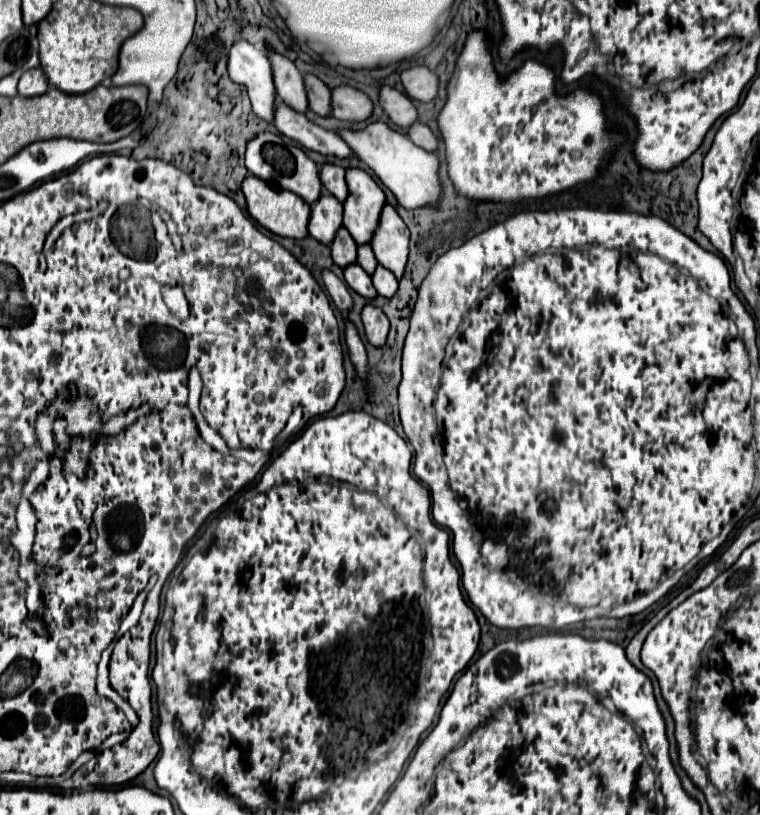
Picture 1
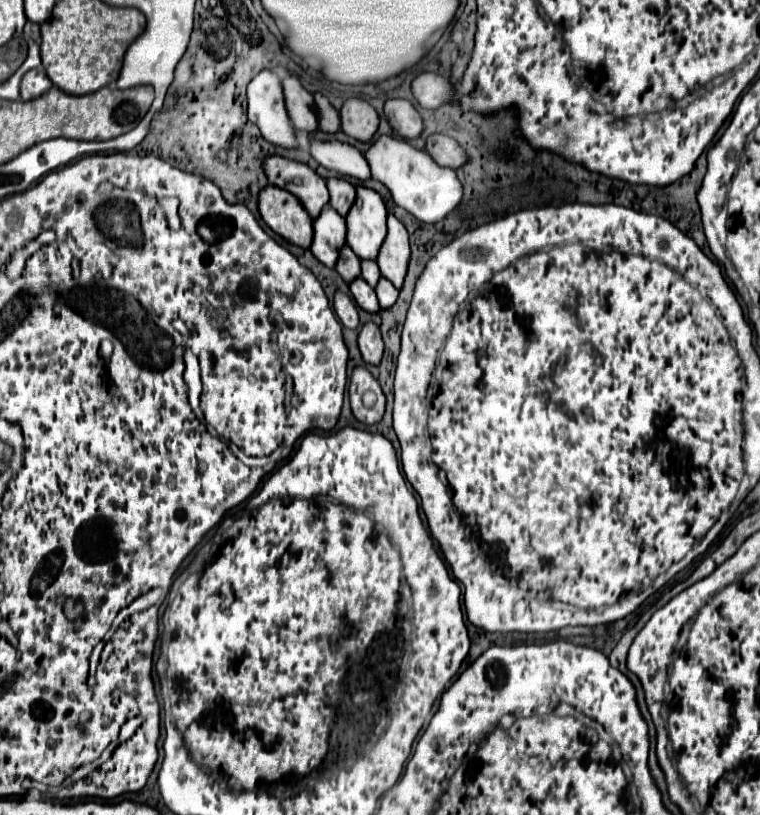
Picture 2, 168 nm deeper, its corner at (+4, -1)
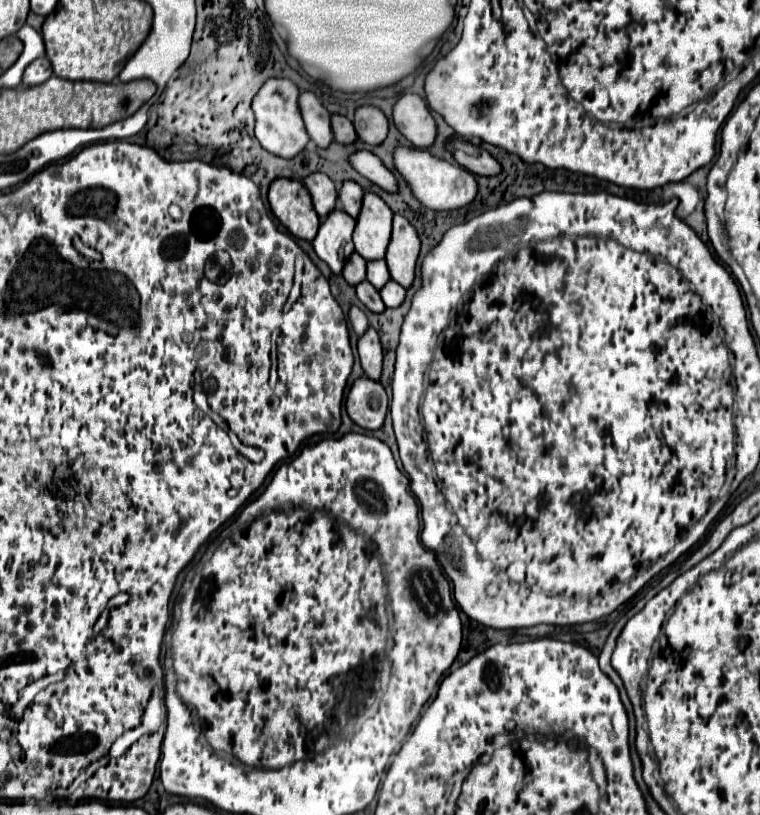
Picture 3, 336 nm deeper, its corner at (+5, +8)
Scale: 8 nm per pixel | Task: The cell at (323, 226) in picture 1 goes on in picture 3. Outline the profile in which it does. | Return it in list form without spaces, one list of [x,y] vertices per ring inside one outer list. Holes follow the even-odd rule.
[[[339,208],[329,212],[329,216],[319,226],[319,232],[313,240],[313,248],[333,274],[341,274],[345,260],[353,254],[353,228],[355,218],[351,218]]]

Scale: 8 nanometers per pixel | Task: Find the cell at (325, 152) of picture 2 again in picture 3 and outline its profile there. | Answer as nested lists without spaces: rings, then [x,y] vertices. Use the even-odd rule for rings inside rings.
[[[357,150],[349,156],[349,162],[351,166],[365,178],[369,178],[373,184],[379,184],[381,188],[389,190],[389,192],[395,192],[397,190],[397,182],[395,182],[395,176],[381,164],[381,160],[371,154],[369,150]]]

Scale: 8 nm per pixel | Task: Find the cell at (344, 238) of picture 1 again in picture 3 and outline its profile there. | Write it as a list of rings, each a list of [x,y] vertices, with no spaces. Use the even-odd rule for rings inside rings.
[[[353,252],[351,258],[345,262],[345,266],[343,266],[343,278],[351,286],[357,286],[357,282],[365,280],[365,260],[361,256],[357,256],[357,252]]]

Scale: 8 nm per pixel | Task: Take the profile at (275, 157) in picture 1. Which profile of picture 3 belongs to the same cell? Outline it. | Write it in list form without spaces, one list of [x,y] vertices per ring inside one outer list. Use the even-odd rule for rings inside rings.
[[[313,172],[303,178],[303,184],[311,194],[315,212],[323,220],[335,208],[335,202],[337,202],[337,188],[333,180],[323,172]]]

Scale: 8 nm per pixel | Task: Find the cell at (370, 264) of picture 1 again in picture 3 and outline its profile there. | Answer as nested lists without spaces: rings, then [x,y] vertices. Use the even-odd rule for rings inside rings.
[[[369,260],[367,262],[367,280],[381,290],[381,286],[389,280],[389,270],[387,270],[387,264],[385,260]]]

